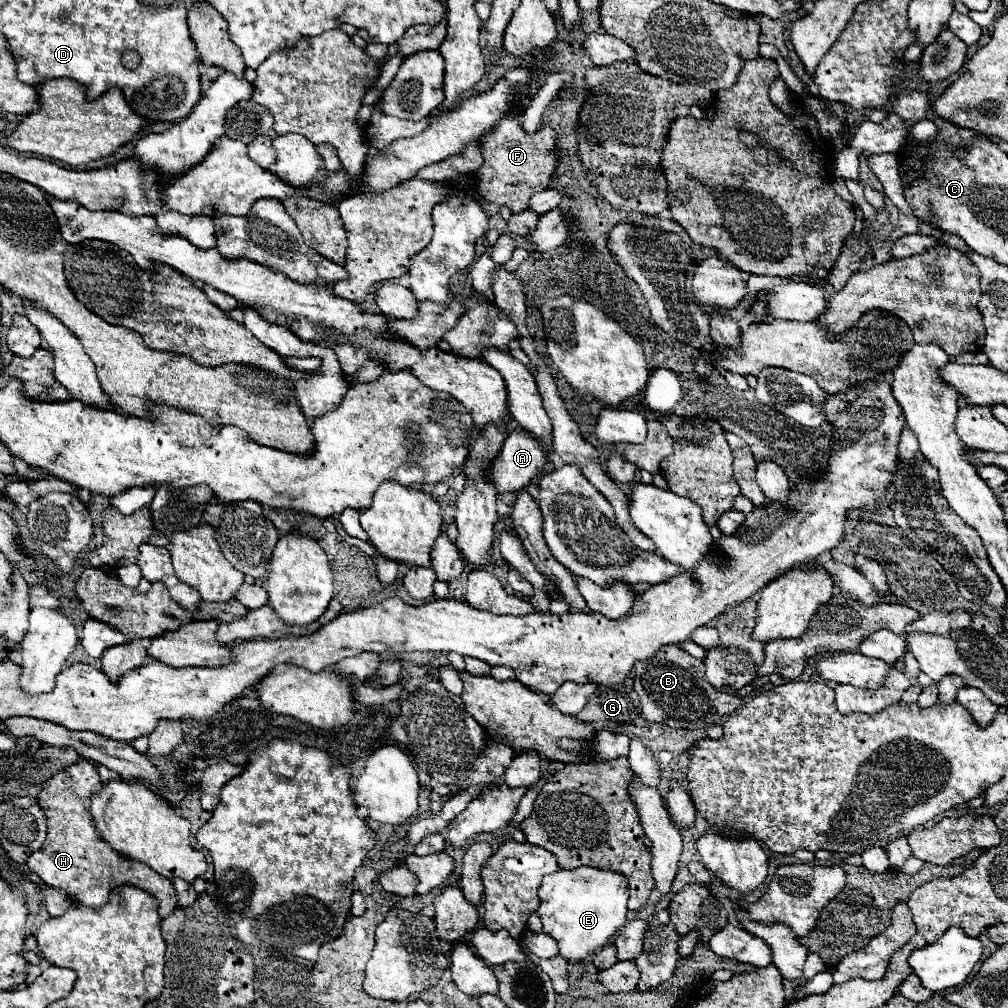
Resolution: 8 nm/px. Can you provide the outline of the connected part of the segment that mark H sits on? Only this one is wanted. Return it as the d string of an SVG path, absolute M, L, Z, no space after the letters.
M79 760L63 770L59 770L55 776L51 776L47 782L43 782L41 792L37 796L45 816L47 816L47 838L41 846L41 850L33 852L27 860L27 868L35 872L47 886L61 888L73 902L81 902L85 906L103 906L109 900L109 892L121 884L137 886L149 894L153 894L159 900L159 916L165 918L177 908L175 888L169 878L159 876L147 864L137 860L127 860L119 856L103 838L99 836L93 816L89 812L91 806L91 794L101 788L101 778L97 774L97 768L89 760Z

